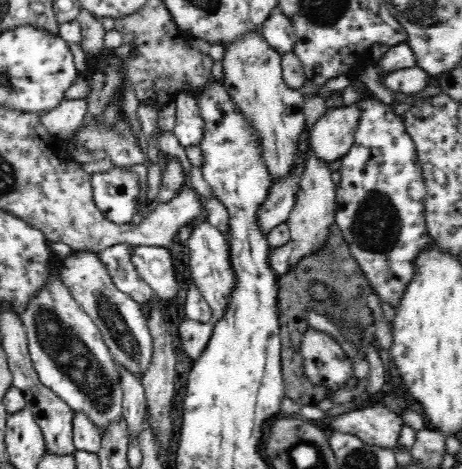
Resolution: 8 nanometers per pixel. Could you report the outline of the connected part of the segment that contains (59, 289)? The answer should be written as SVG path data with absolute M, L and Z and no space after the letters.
M48 266L44 282L30 295L20 314L35 370L46 387L61 397L73 411L85 413L100 432L106 423L123 415L122 388L113 356L93 318L72 297L54 266Z

